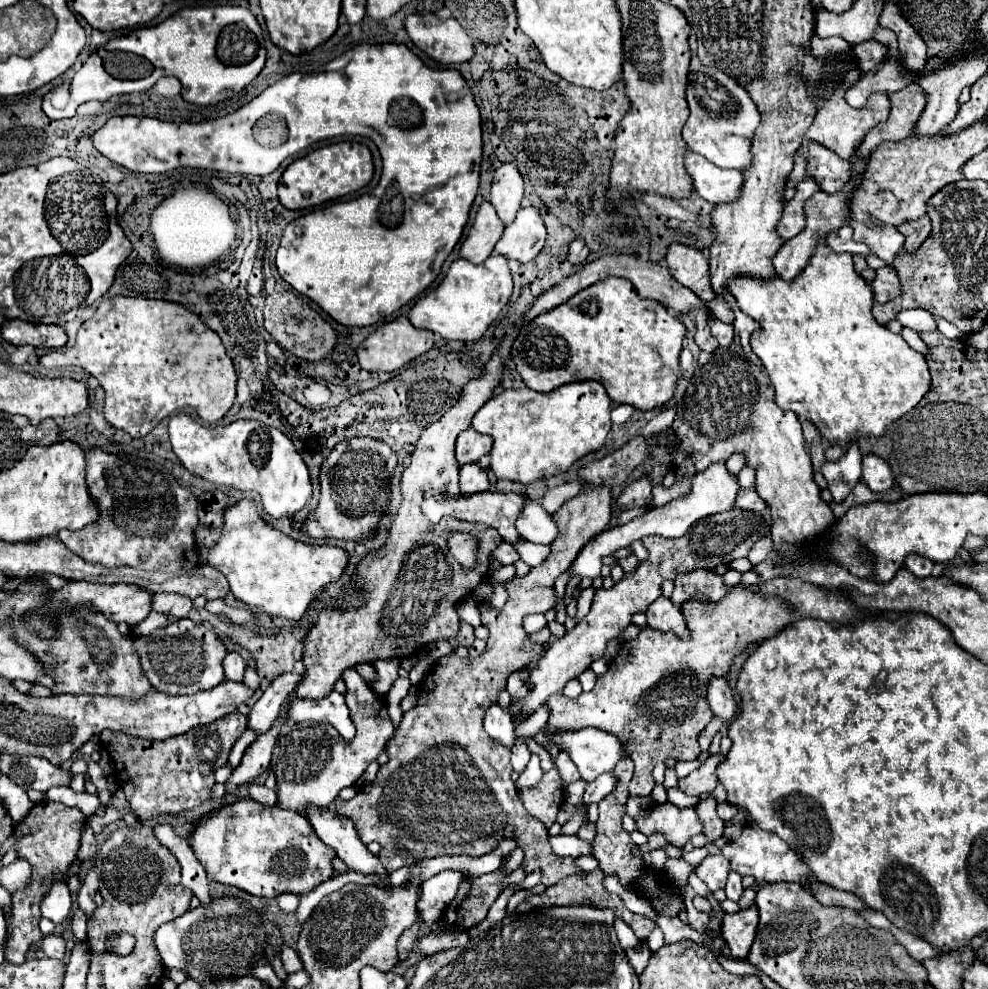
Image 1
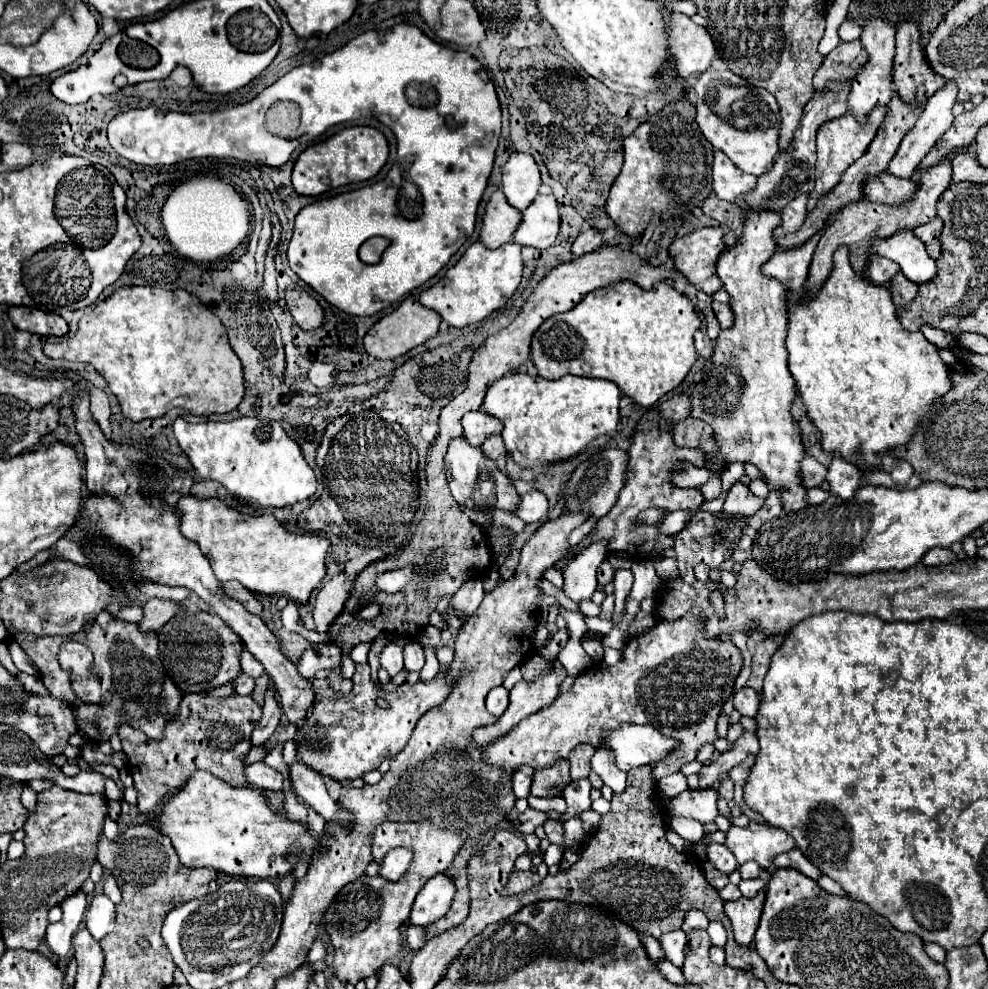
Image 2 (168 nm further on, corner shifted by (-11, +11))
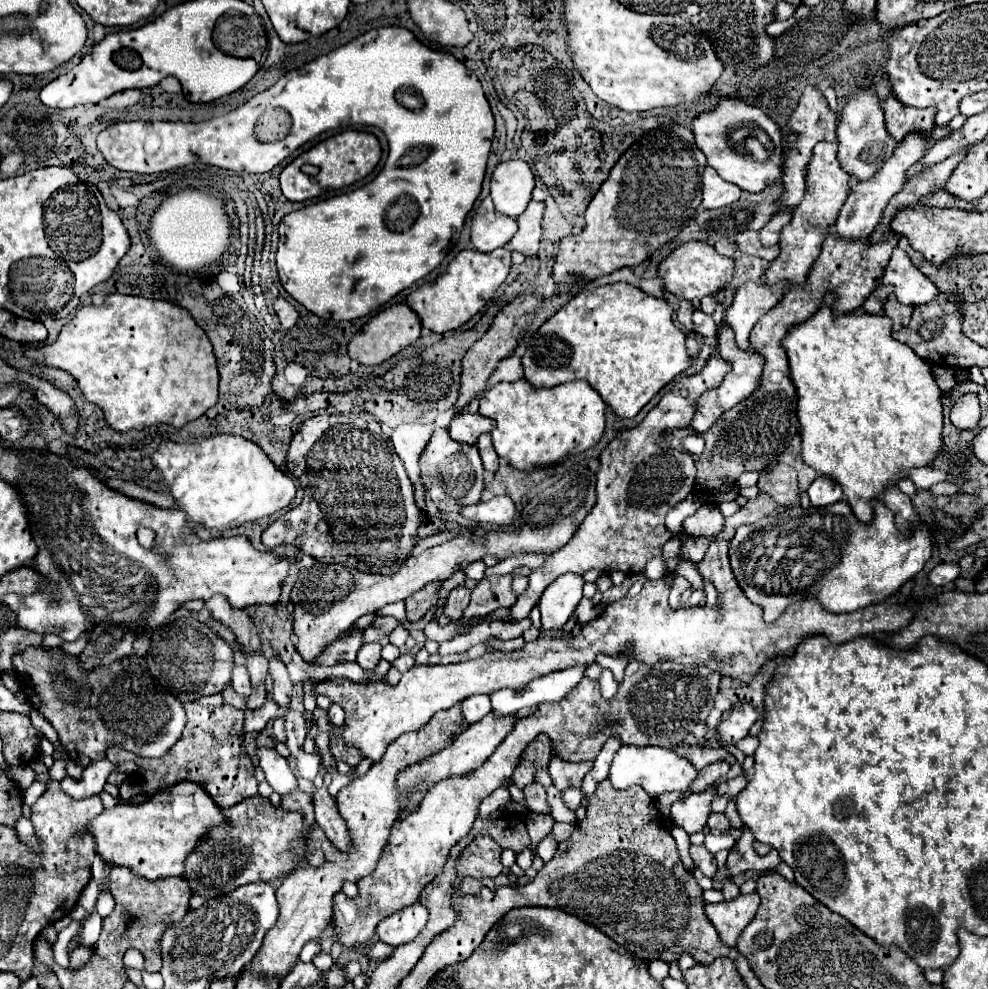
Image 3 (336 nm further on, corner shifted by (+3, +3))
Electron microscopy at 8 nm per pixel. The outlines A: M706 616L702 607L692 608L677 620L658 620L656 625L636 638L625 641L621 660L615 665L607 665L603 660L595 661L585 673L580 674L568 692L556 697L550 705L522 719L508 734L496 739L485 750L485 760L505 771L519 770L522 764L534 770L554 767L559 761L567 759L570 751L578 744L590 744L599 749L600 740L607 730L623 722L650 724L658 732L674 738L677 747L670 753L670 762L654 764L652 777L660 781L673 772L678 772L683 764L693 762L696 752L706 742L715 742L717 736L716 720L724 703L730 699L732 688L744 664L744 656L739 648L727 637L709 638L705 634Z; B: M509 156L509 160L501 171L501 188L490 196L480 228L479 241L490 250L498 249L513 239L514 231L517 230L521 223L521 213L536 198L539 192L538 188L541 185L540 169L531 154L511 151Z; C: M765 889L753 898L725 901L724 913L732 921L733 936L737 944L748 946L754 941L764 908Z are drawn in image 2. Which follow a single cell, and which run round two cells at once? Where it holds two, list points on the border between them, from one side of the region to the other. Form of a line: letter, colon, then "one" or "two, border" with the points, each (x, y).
A: one
B: two, border (500, 188), (505, 199), (521, 212)
C: one

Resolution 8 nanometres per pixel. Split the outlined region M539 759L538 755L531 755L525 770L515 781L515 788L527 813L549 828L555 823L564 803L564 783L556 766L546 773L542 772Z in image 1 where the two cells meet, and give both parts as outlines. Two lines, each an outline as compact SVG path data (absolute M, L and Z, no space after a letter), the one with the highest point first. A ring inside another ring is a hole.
M531 755L525 770L520 772L519 779L515 781L517 792L522 791L524 788L535 787L535 785L542 779L544 772L542 772L541 765L539 765L539 759L538 755Z
M556 766L543 774L535 787L518 791L519 800L527 813L539 819L545 827L551 827L556 821L559 809L564 803L564 783Z

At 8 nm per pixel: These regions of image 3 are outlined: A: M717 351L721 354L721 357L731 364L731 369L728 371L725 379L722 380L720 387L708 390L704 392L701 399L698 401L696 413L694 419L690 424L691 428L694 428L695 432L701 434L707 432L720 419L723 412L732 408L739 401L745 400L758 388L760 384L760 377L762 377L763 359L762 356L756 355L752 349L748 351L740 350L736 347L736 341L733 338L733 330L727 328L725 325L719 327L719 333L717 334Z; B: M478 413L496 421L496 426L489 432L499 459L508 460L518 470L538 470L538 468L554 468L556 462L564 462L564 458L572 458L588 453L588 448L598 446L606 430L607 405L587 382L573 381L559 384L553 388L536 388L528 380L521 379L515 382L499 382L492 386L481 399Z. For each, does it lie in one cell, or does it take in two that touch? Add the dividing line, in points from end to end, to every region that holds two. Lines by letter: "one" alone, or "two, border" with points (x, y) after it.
A: one
B: one

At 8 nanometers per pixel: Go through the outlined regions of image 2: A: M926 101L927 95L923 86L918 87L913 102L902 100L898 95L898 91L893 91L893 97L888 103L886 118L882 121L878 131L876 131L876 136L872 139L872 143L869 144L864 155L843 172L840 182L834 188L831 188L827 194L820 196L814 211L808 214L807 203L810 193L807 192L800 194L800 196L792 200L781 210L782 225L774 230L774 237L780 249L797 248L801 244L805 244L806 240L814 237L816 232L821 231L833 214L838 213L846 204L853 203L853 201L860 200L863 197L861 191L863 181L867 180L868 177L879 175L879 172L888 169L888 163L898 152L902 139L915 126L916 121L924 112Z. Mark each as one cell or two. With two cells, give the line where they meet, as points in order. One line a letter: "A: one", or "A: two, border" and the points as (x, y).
A: two, border (809, 214), (802, 225), (795, 231), (787, 232), (780, 227)

